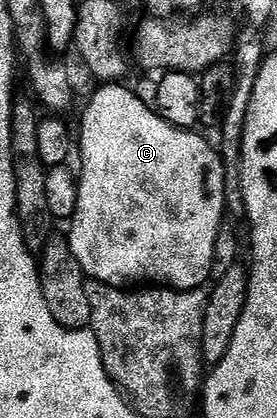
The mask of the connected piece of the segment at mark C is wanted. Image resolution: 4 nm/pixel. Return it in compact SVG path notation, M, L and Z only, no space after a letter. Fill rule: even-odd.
M103 84L98 88L99 91L92 96L91 99L87 102L87 111L83 114L83 135L78 135L77 146L83 149L83 171L80 169L78 171L77 177L81 183L81 193L77 196L77 212L74 214L71 219L69 219L69 226L71 226L71 234L69 233L69 241L71 243L71 251L73 256L77 256L77 264L81 264L84 274L87 275L88 279L94 280L96 282L103 282L107 286L117 286L120 288L139 288L144 284L150 284L155 288L166 288L168 290L197 290L200 289L206 283L210 276L210 265L213 263L213 252L214 245L217 243L217 236L219 231L224 228L225 221L223 221L223 214L225 215L225 207L227 201L225 200L225 172L223 171L223 160L218 149L215 150L202 138L201 135L195 134L194 129L182 130L180 126L174 126L169 124L167 121L161 117L150 105L147 106L134 94L131 90L126 90L126 85L123 84Z

